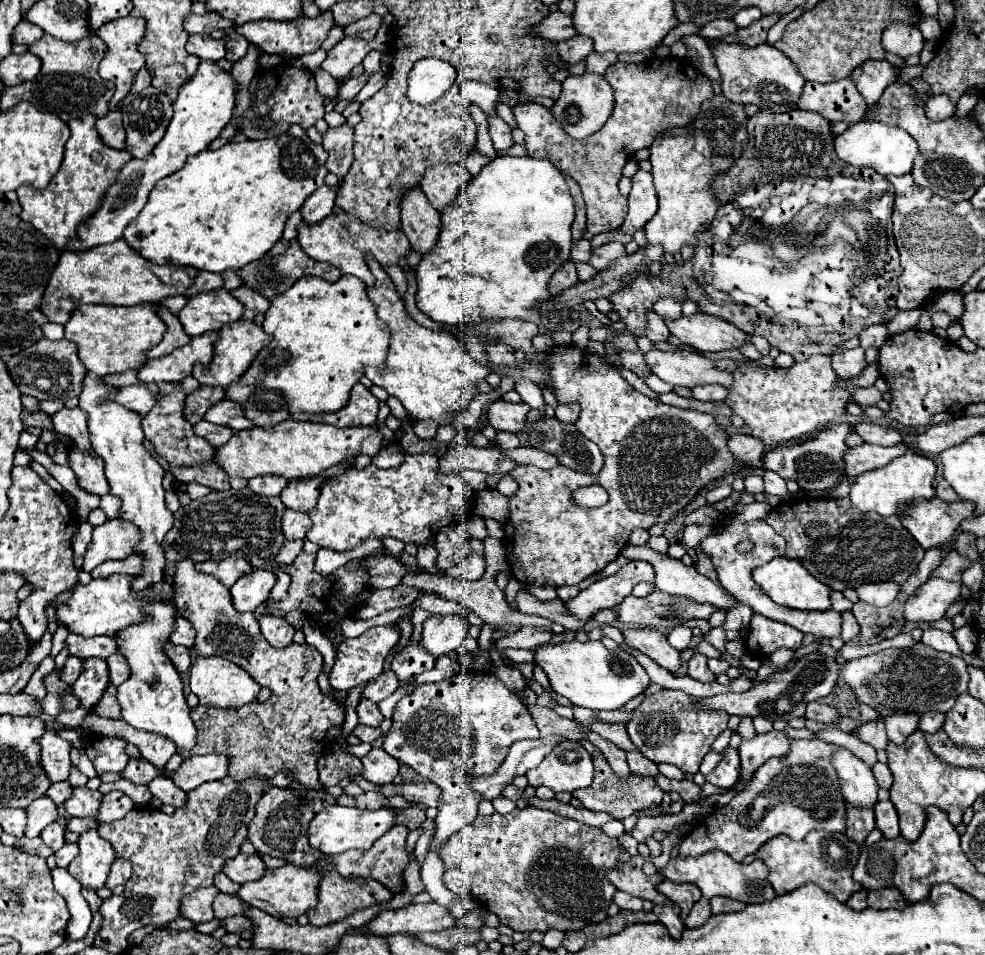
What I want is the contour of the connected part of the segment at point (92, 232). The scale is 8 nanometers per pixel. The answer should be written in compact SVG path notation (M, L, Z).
M202 61L194 77L188 81L188 85L180 89L178 99L174 103L174 117L160 145L152 149L152 157L146 159L134 157L132 161L128 161L128 165L124 165L120 179L116 179L116 183L108 189L104 197L104 205L100 207L100 213L96 213L96 219L88 221L88 225L80 229L80 249L72 249L72 251L90 249L120 239L126 225L132 219L136 219L138 213L144 209L154 185L160 179L182 169L188 155L196 155L208 149L208 145L232 121L236 109L236 91L238 91L238 83L230 71L224 71L220 65L216 65L216 61Z

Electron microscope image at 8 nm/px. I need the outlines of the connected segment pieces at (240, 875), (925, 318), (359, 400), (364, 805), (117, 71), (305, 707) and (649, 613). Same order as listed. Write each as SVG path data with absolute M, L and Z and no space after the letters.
M238 853L232 861L228 861L228 865L224 867L224 873L236 881L236 883L248 883L248 881L256 881L260 877L264 877L266 865L262 861L262 857L258 853L246 855L246 853Z
M958 290L940 291L932 298L932 301L923 306L923 314L918 323L920 331L932 331L931 316L936 311L946 312L959 319L964 312L963 296Z
M356 383L352 387L348 405L342 407L340 411L334 413L316 413L316 415L308 415L308 413L296 413L294 419L300 421L314 421L314 423L328 423L334 427L354 427L354 425L374 425L376 417L378 417L378 405L380 401L362 385Z
M368 791L368 793L362 793L358 797L350 797L350 795L340 795L338 797L338 805L360 807L360 809L380 809L386 803L388 803L386 797L382 793L376 793L376 791Z
M126 15L126 17L120 17L120 19L114 19L114 21L108 21L104 23L96 35L108 45L108 53L106 57L100 61L100 77L108 79L108 81L114 81L116 85L116 93L110 101L110 109L116 109L118 101L126 97L126 93L130 91L132 87L132 81L136 77L136 73L140 71L140 67L144 65L144 57L142 53L138 51L138 43L144 39L146 35L146 19L144 17L132 17L132 15Z
M182 561L176 567L176 573L172 577L176 581L176 609L182 617L186 617L194 629L196 629L196 639L194 639L194 651L202 657L212 657L220 655L242 669L248 669L248 673L254 677L254 681L262 687L272 689L272 697L262 703L252 702L238 709L204 709L204 707L194 707L192 709L192 721L198 729L198 743L196 749L188 755L206 755L206 753L228 753L230 755L230 767L228 775L236 781L244 781L248 777L274 777L280 771L292 771L296 779L310 789L322 787L318 781L318 771L316 771L316 761L320 753L324 751L322 743L324 733L332 725L342 725L344 723L344 707L334 703L330 697L326 697L316 683L318 673L322 671L322 655L316 647L308 643L290 643L288 647L276 649L272 647L260 633L258 621L254 613L238 613L232 605L232 597L228 587L224 587L216 577L204 575L194 569L192 561Z
M660 591L650 593L648 597L624 597L622 603L614 607L616 619L622 623L634 623L654 629L674 629L682 621L698 617L708 619L712 611L712 605L700 605L694 601L684 601L682 597L672 597Z

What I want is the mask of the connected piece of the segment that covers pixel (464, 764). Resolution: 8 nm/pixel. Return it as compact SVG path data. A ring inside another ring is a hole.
M466 671L440 683L418 685L412 695L402 697L394 707L392 729L382 749L442 789L440 813L434 819L434 839L442 843L478 817L482 797L470 787L472 779L492 775L514 741L538 737L540 731L518 693L510 691L492 673ZM456 719L466 721L466 733L462 733L466 737L462 741L456 741Z

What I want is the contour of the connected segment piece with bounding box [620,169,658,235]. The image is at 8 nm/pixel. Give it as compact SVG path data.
M636 171L632 177L632 191L630 191L630 209L620 227L622 233L634 235L642 229L658 211L658 199L652 183L652 175L648 171Z

